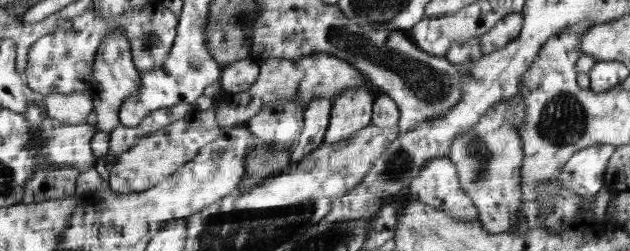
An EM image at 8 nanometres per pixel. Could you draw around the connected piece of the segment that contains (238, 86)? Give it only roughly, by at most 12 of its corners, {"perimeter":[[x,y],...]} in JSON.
{"perimeter":[[252,57],[223,67],[221,88],[229,94],[246,92],[259,77]]}

